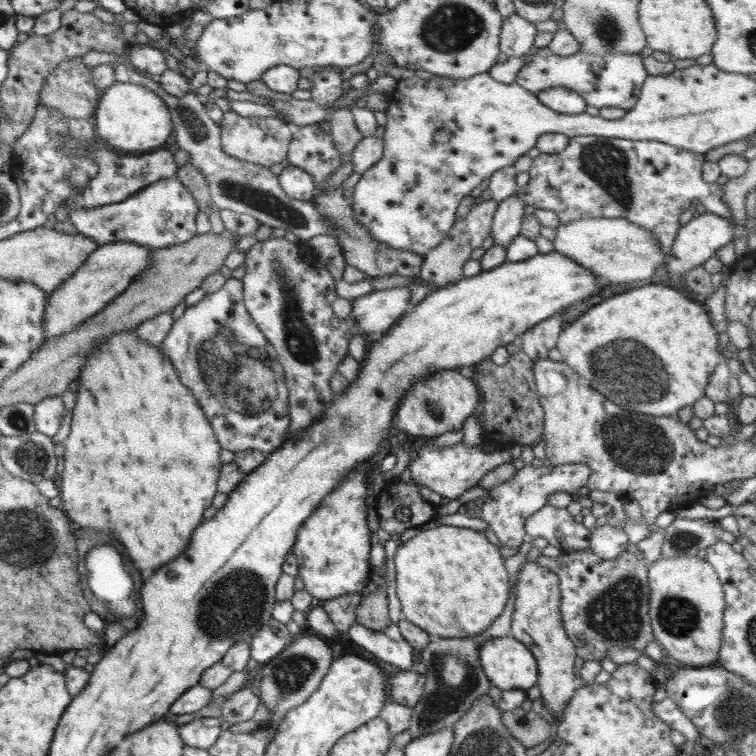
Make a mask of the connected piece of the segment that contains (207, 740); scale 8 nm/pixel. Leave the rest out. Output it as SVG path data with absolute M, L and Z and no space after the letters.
M201 717L178 726L177 734L185 746L208 750L221 736L221 726L221 717Z

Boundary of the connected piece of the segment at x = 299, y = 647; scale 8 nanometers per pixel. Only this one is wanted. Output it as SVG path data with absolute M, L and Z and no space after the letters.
M303 633L266 662L260 670L259 701L270 710L272 719L258 724L258 729L266 724L277 724L291 708L304 703L318 689L333 660L334 652L327 641Z

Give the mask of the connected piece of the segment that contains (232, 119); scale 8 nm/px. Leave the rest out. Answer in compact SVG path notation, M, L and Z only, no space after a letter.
M229 110L223 114L220 121L222 151L240 160L270 168L286 159L290 141L293 136L293 126L278 117L244 117Z

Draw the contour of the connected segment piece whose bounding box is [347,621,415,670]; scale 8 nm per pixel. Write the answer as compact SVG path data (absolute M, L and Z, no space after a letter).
M354 621L347 632L352 642L371 652L378 660L402 668L402 670L415 668L412 659L414 648L406 642L396 624L391 622L384 631L374 631Z

